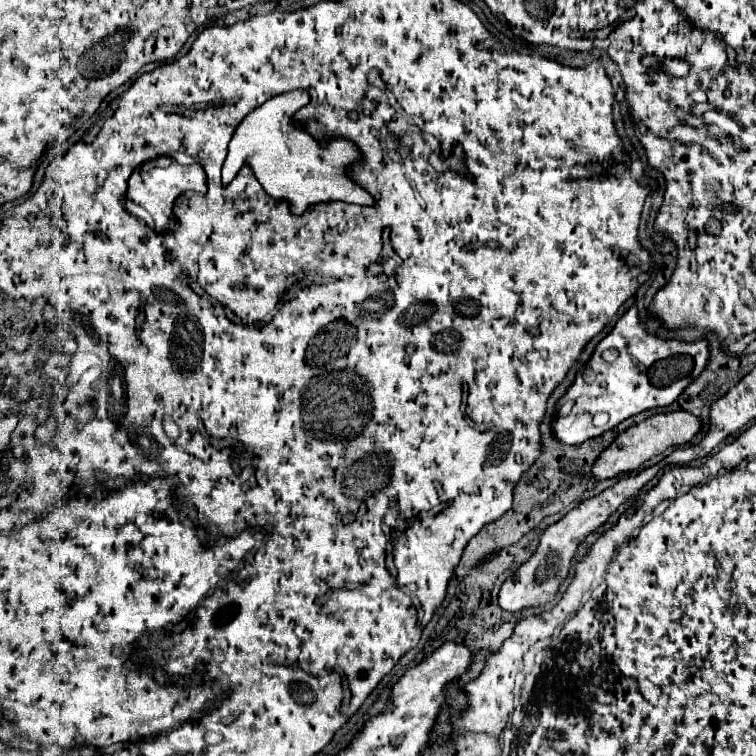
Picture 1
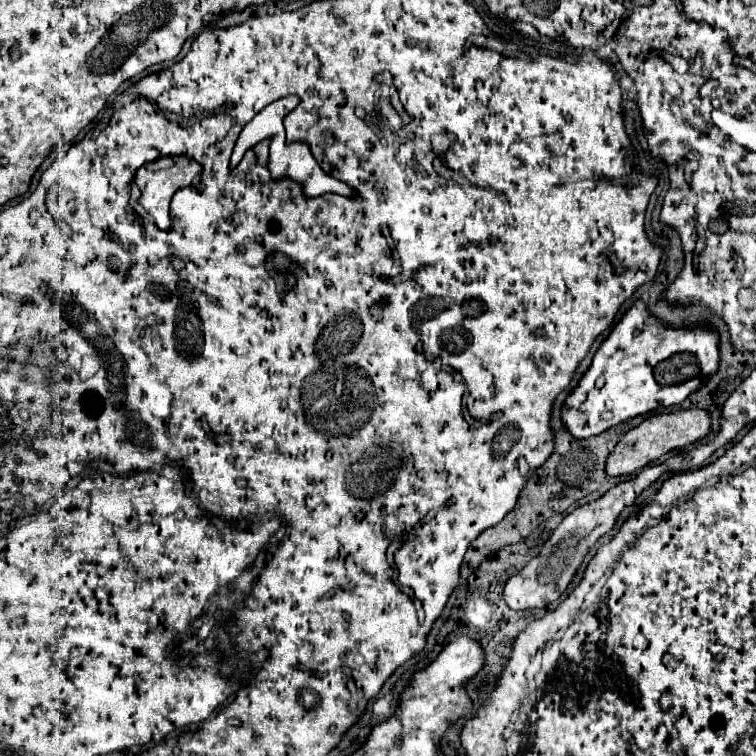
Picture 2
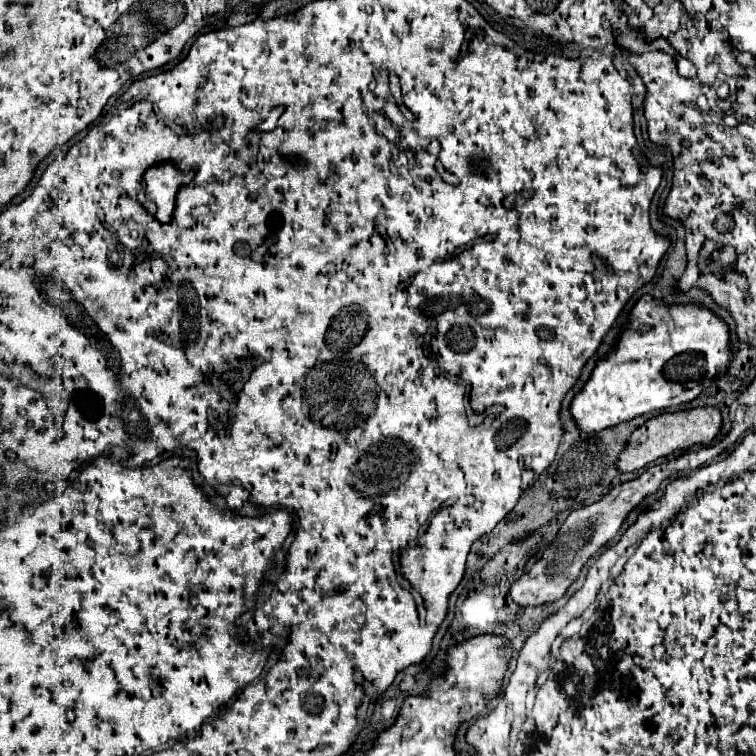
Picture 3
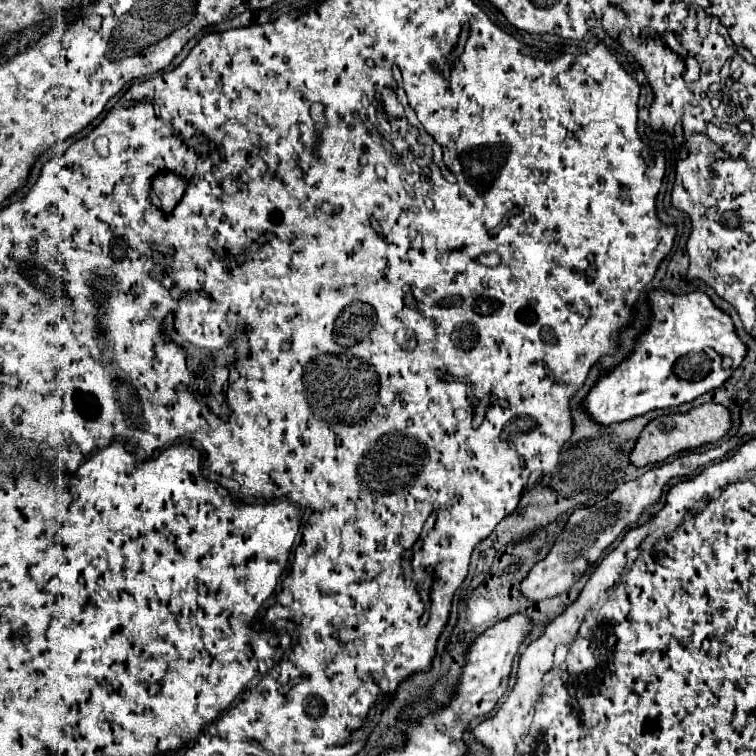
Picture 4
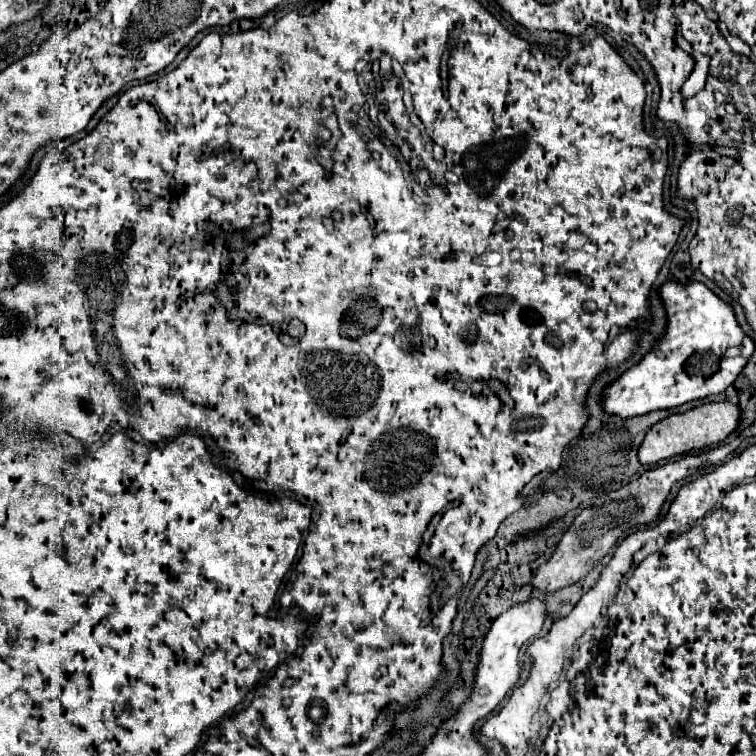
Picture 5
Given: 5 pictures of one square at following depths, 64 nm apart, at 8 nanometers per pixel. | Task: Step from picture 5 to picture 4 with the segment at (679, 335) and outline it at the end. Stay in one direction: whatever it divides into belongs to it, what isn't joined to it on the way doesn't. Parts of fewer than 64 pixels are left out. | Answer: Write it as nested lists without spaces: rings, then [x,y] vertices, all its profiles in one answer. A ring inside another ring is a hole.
[[[658,288],[648,294],[648,300],[654,312],[654,320],[648,332],[640,336],[634,354],[612,372],[602,376],[584,400],[586,412],[592,416],[592,420],[600,424],[624,422],[650,410],[672,408],[684,402],[692,402],[710,390],[722,388],[746,356],[746,344],[738,338],[732,318],[724,310],[720,310],[706,292],[694,290],[688,294],[672,294],[670,290]],[[724,356],[730,358],[730,364],[724,362]]]

